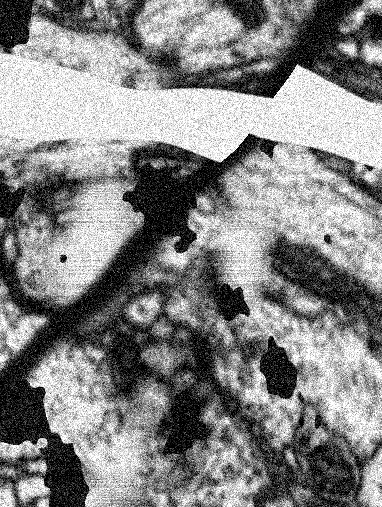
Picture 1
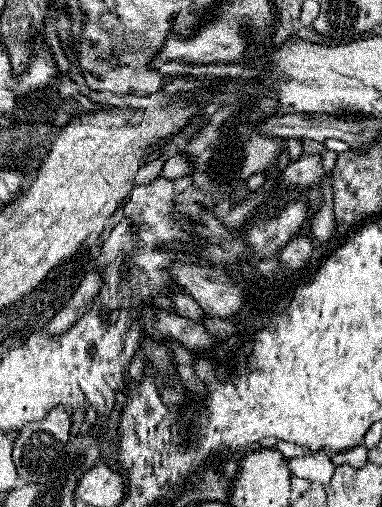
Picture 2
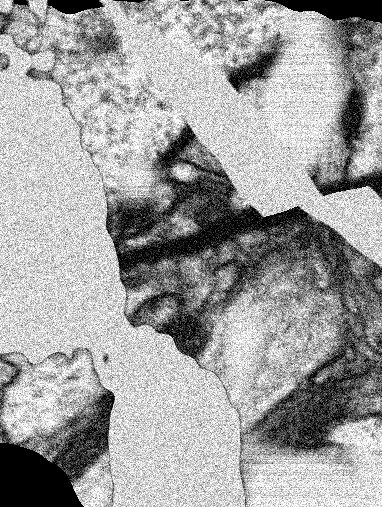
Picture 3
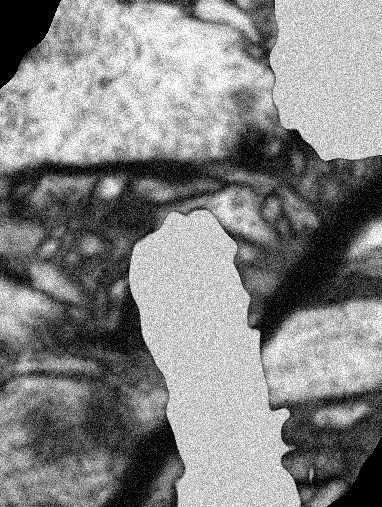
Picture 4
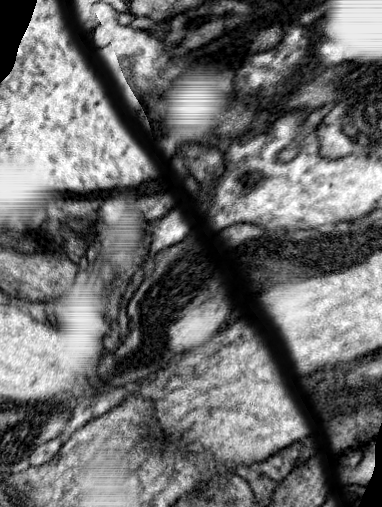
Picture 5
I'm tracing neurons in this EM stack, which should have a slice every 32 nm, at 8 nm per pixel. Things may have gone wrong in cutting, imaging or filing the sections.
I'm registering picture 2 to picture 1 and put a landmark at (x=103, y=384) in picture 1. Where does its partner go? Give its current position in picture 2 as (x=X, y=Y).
(x=255, y=361)

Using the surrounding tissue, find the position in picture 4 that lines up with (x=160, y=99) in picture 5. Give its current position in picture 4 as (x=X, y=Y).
(x=274, y=138)

